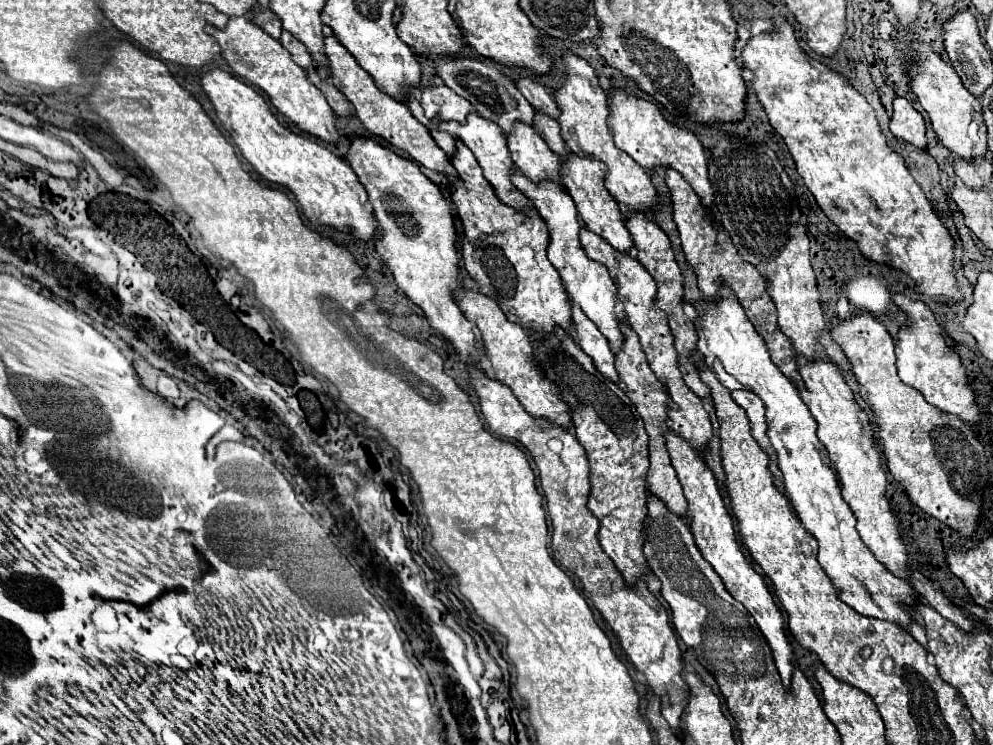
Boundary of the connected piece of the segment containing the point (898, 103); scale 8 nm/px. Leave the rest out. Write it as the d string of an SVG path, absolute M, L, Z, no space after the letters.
M895 98L893 102L893 116L891 116L891 124L889 124L889 130L917 146L917 148L925 148L927 146L927 138L925 138L925 120L923 116L911 106L909 100L905 98Z

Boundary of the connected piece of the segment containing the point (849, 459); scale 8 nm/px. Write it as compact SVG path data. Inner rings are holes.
M817 360L807 362L807 366L799 368L803 378L803 388L799 390L801 400L811 410L813 418L817 418L817 436L823 442L823 446L829 452L831 468L837 474L837 480L841 484L841 492L845 502L851 506L853 514L857 516L857 532L865 546L873 550L875 558L899 578L907 580L915 592L929 602L931 608L935 608L945 620L951 620L955 626L959 626L963 632L973 632L975 622L957 608L941 590L933 586L933 580L927 576L913 576L909 570L909 552L907 544L903 544L901 538L901 518L891 510L891 504L885 496L887 490L887 474L881 464L883 452L875 444L875 426L869 418L869 414L855 402L855 396L843 376L833 368L829 360ZM909 570L909 572L907 572Z

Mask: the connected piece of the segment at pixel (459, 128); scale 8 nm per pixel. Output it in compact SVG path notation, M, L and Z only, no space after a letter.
M477 112L469 114L465 124L457 124L457 122L443 122L443 124L441 124L441 122L433 122L433 120L431 120L431 124L433 124L437 130L443 130L443 132L449 132L449 134L457 136L457 138L473 152L473 156L477 158L477 162L479 162L479 166L481 166L481 170L483 170L485 180L493 186L497 198L499 198L503 204L509 204L511 208L517 208L517 210L527 210L527 208L529 208L529 200L527 200L521 192L517 192L517 188L515 188L513 182L511 182L511 174L513 174L515 166L513 166L513 160L511 160L511 156L509 156L505 136L501 134L501 128L497 128L497 124L493 124L493 122L485 120L485 118L481 118Z

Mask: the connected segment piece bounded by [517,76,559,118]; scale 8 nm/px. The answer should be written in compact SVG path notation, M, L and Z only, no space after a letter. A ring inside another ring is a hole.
M523 76L523 78L517 82L517 86L519 86L521 94L529 100L529 104L531 104L535 110L547 112L547 116L553 116L553 118L559 116L559 112L557 112L557 102L545 92L545 88L543 88L539 82L535 82L535 80L529 78L529 76Z

